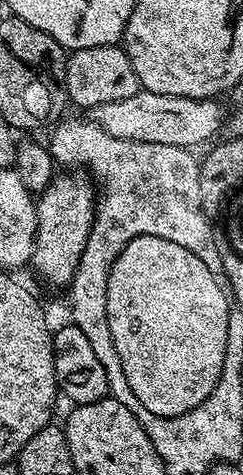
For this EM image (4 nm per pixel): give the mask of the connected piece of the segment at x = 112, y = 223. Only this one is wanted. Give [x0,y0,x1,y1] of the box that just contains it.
[46,118,223,276]

